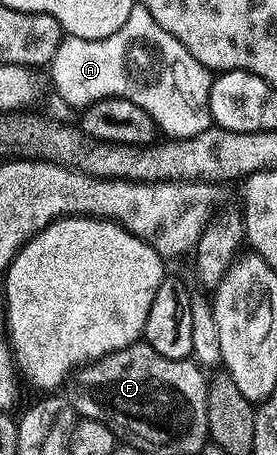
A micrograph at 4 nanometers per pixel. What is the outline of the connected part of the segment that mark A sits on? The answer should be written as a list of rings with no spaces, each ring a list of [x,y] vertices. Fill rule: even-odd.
[[[71,36],[61,37],[58,44],[58,52],[54,52],[50,63],[52,80],[60,89],[60,94],[68,106],[83,108],[103,98],[121,98],[131,100],[138,104],[138,108],[146,108],[150,116],[154,116],[156,127],[161,135],[169,139],[189,138],[198,136],[198,132],[206,132],[213,125],[212,113],[210,112],[210,88],[214,77],[213,71],[202,72],[198,68],[198,60],[190,60],[188,76],[194,74],[194,78],[182,80],[180,94],[176,94],[176,104],[162,104],[162,98],[154,98],[154,92],[138,92],[138,84],[144,86],[144,56],[130,56],[130,50],[126,48],[126,54],[122,52],[122,40],[118,36],[106,36],[102,40],[82,40]],[[126,84],[136,86],[134,90],[128,90]]]

